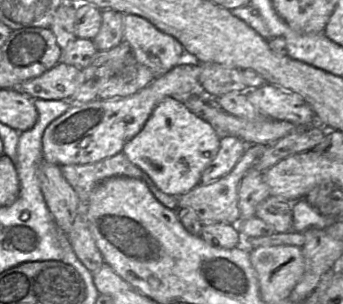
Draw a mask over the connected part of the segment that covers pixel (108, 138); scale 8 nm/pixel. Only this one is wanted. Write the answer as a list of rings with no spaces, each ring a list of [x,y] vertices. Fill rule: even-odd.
[[[189,54],[188,62],[181,63],[163,76],[156,78],[147,87],[134,95],[108,100],[96,99],[88,103],[77,103],[63,115],[52,121],[42,136],[43,160],[58,166],[70,164],[95,163],[122,152],[125,144],[136,136],[144,127],[155,107],[165,98],[173,97],[185,102],[199,90],[201,63]]]

